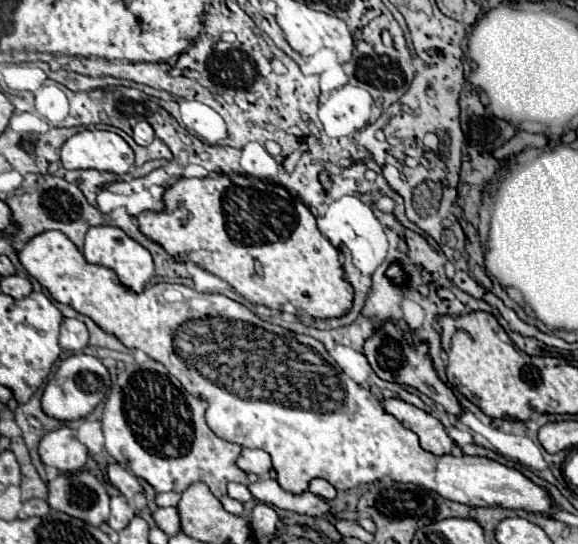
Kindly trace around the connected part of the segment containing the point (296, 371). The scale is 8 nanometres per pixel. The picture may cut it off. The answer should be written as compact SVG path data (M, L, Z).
M45 231L31 237L25 247L17 251L17 257L27 273L35 277L55 301L71 305L75 311L91 317L123 345L145 351L155 361L163 363L189 393L201 397L207 403L207 425L217 437L243 447L259 447L267 451L273 459L273 469L277 471L277 483L289 493L301 495L315 477L329 481L339 491L365 485L381 477L391 477L393 481L425 487L439 493L443 499L469 507L523 509L543 517L549 517L555 509L551 495L513 467L501 465L487 457L439 457L423 451L417 435L405 429L397 419L393 419L393 415L385 413L379 399L371 395L371 391L359 387L349 377L341 379L341 371L333 363L323 343L309 335L297 335L279 325L261 321L247 307L223 295L197 293L185 285L157 283L145 287L141 295L133 295L125 291L121 283L117 283L117 275L113 275L113 271L85 263L79 249L73 247L73 243L69 243L61 231Z

